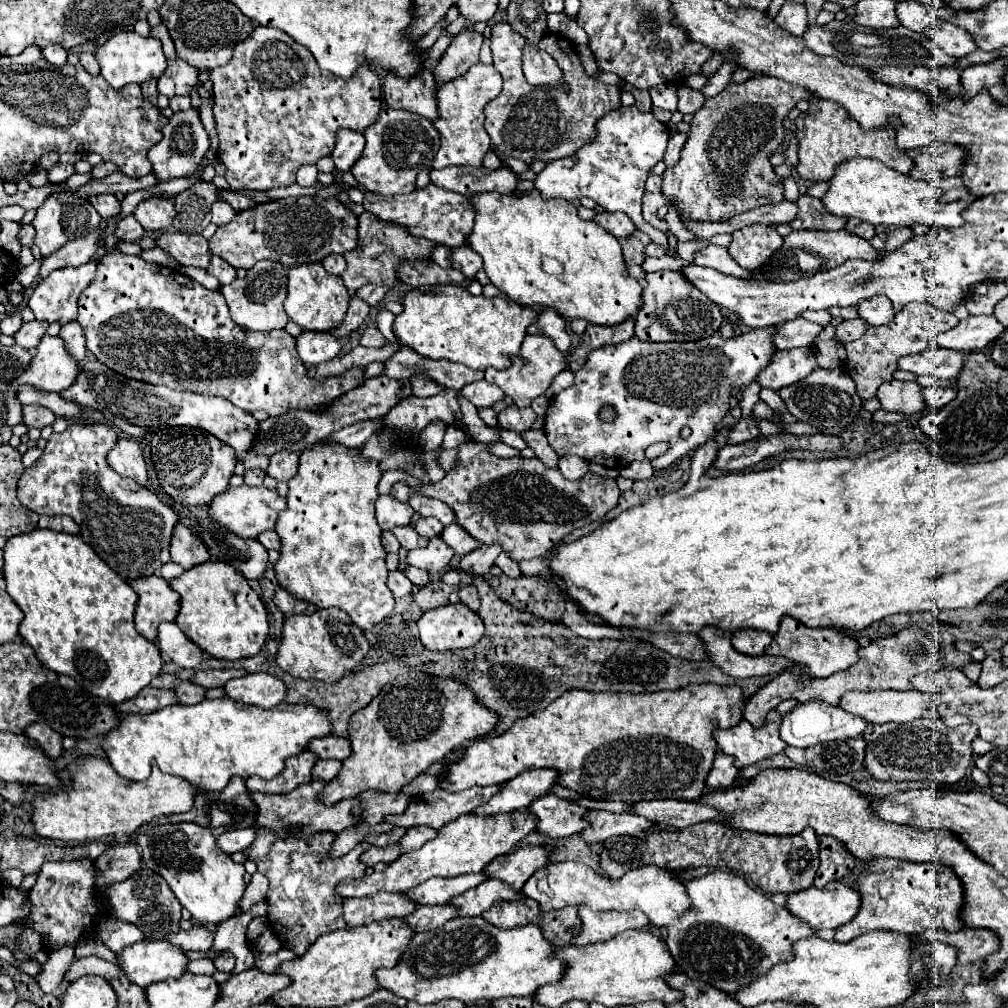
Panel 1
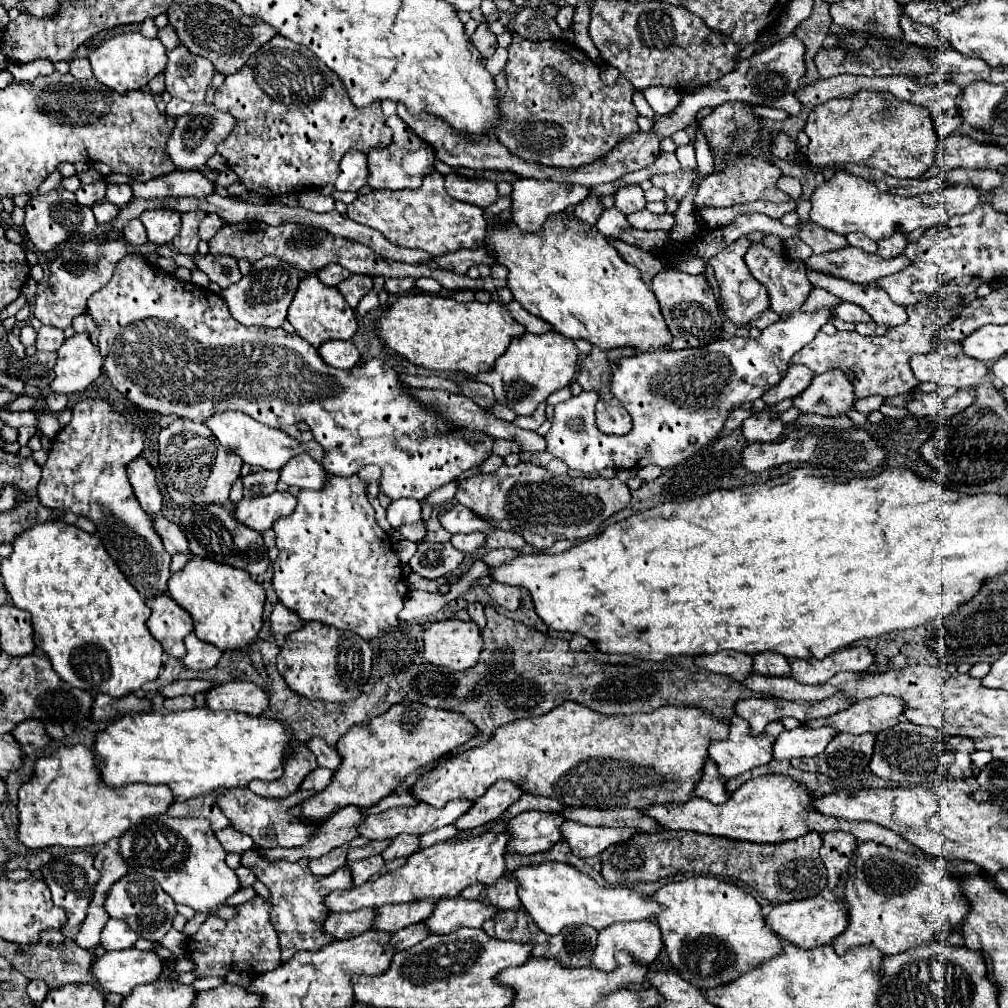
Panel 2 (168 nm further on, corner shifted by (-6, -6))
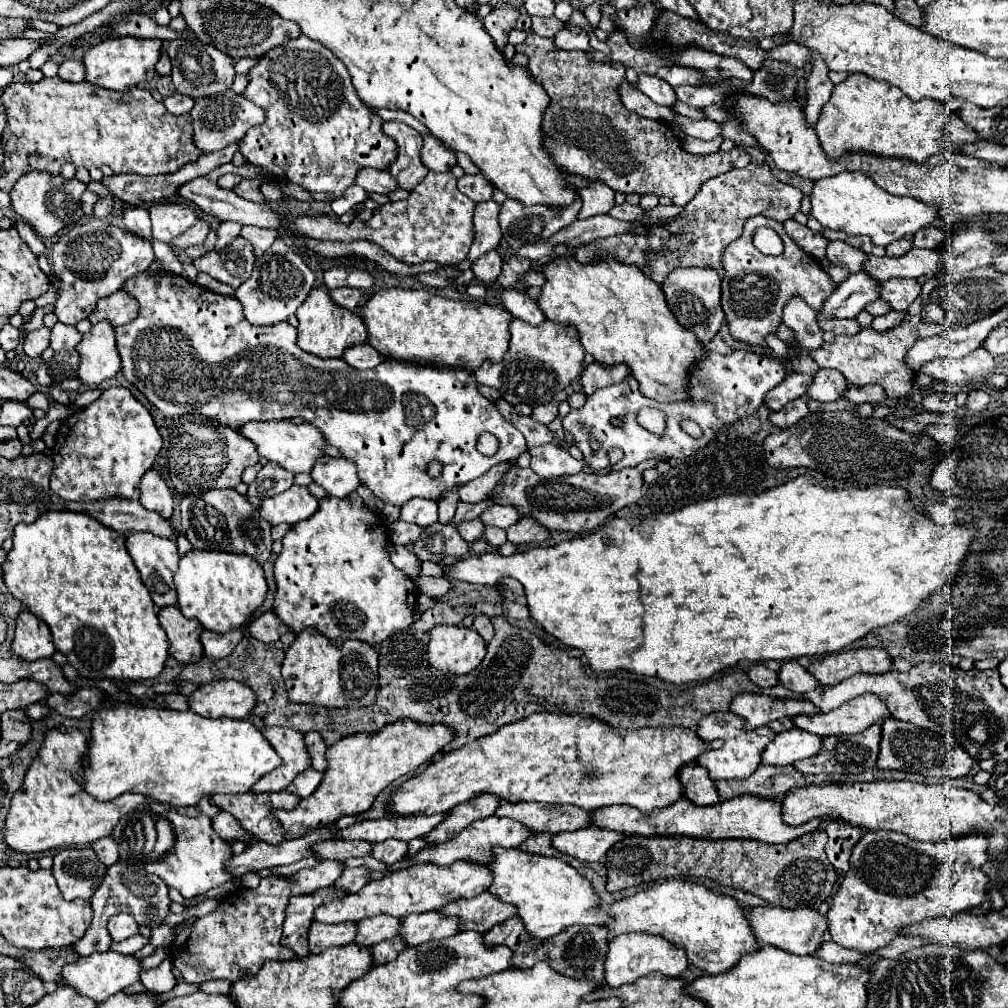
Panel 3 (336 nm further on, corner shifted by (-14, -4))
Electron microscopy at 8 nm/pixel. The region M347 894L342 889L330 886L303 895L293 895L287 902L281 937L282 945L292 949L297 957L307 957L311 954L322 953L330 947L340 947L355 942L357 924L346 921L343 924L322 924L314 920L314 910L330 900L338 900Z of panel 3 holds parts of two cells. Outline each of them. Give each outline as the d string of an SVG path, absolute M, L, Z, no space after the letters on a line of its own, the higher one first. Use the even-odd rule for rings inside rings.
M330 886L303 895L293 895L287 902L281 937L282 945L292 949L297 957L311 955L307 934L314 920L314 910L330 900L338 900L347 894L342 889Z
M315 920L307 934L310 953L322 953L330 947L340 947L355 942L356 930L357 924L351 921L343 924L322 924Z

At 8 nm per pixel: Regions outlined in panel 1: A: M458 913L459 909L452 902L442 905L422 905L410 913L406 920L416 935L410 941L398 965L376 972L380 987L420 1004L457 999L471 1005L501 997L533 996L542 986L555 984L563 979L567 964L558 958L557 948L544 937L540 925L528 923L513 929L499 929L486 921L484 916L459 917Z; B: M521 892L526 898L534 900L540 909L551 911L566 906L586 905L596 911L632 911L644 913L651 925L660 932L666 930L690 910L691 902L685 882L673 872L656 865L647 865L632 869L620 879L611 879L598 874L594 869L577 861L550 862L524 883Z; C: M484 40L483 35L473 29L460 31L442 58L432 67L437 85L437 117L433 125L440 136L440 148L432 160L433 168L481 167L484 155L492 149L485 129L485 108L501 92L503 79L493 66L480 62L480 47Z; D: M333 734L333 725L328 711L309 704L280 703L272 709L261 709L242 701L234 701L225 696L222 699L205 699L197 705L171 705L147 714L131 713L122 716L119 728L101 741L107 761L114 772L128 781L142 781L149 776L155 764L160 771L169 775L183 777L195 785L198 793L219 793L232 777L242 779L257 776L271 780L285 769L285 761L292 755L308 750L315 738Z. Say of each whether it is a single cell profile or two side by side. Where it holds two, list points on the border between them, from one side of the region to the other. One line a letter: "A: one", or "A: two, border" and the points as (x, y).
A: two, border (457, 916), (437, 928), (416, 933)
B: one
C: two, border (479, 62), (472, 64), (461, 75), (441, 84), (437, 88)
D: one

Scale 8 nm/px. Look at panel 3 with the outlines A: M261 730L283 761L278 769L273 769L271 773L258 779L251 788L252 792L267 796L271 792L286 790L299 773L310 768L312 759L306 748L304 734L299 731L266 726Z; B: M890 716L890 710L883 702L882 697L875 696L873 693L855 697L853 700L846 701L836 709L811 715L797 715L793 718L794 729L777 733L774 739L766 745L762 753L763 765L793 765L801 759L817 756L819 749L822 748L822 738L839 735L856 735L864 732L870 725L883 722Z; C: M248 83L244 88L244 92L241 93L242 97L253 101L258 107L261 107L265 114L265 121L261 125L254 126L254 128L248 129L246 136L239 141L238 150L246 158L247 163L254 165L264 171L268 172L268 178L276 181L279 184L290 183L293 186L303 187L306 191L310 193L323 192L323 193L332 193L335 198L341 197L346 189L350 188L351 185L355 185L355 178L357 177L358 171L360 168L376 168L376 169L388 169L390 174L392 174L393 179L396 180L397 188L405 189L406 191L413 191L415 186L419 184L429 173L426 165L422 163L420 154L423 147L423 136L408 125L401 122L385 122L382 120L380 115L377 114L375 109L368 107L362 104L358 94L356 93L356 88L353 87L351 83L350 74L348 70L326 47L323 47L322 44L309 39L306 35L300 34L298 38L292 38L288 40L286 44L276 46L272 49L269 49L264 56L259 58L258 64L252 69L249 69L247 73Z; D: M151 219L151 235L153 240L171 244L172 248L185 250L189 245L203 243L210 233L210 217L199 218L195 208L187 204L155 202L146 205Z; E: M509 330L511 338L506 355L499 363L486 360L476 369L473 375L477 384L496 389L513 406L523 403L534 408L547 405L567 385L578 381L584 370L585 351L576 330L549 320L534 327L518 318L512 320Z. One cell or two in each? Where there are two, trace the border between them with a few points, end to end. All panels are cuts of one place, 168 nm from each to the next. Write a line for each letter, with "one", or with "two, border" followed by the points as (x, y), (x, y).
A: one
B: two, border (795, 727), (798, 726), (822, 737)
C: two, border (385, 122), (381, 126), (382, 131), (397, 145), (395, 159), (386, 167)
D: two, border (199, 218), (184, 231), (171, 243)
E: one

